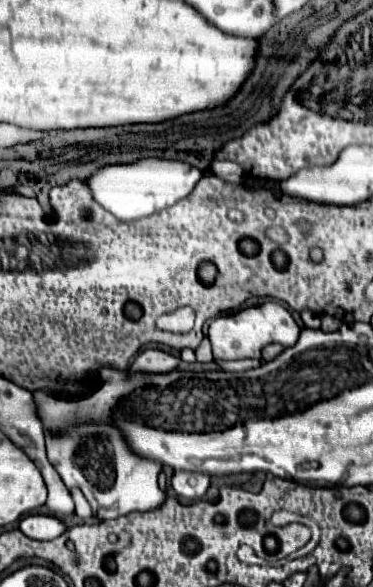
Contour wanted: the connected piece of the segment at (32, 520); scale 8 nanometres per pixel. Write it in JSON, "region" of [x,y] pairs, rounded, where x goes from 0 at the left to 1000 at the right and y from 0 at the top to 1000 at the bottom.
{"region":[[[75,877],[54,888],[54,905],[80,918],[134,922],[161,915],[177,905],[177,894],[145,877]]]}

